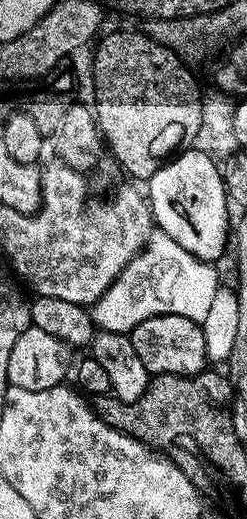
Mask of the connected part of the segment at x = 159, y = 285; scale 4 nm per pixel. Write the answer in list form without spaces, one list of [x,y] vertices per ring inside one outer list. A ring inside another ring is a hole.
[[[154,228],[146,246],[90,308],[92,321],[102,332],[125,334],[145,319],[161,314],[183,314],[202,323],[221,284],[215,268],[212,262],[193,256],[163,230]]]

